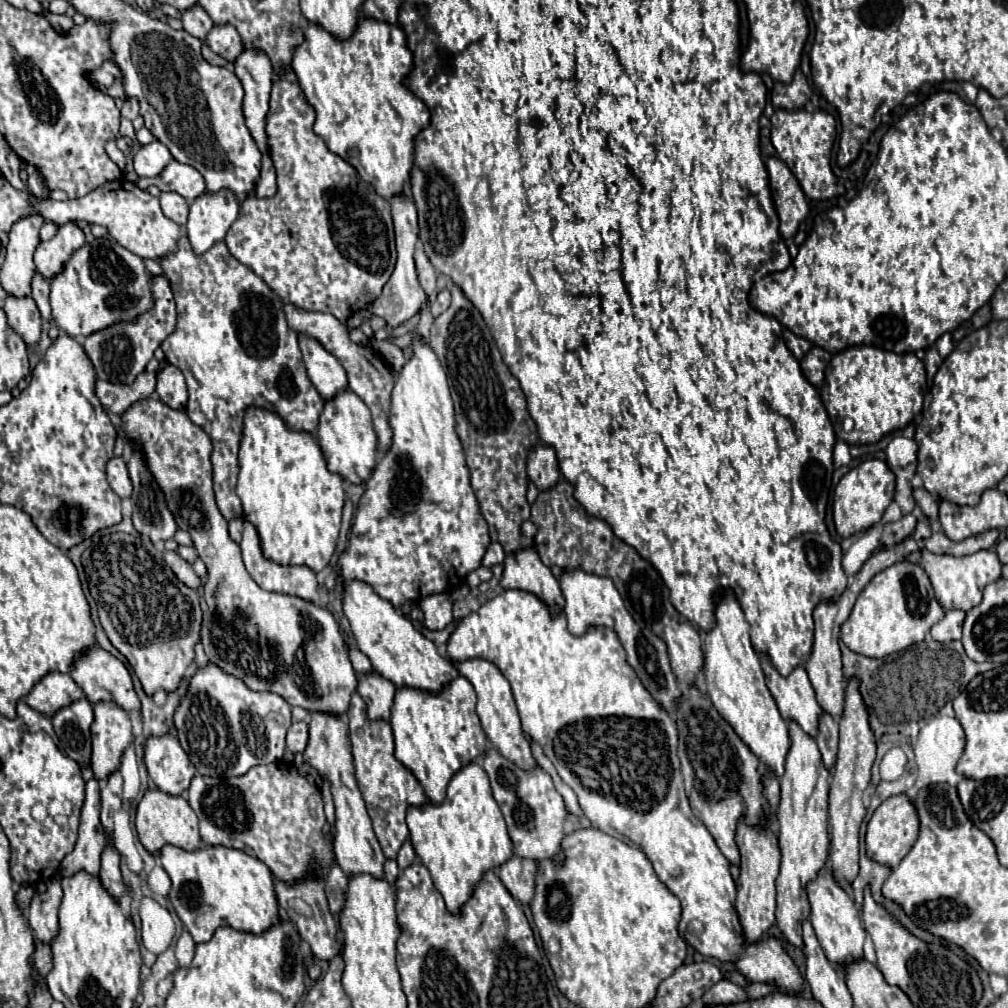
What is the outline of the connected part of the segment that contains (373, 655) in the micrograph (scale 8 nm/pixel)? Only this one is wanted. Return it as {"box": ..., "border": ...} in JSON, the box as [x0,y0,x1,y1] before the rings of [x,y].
{"box":[343,580,459,692],"border":[[[349,580],[343,584],[343,612],[351,624],[351,632],[359,650],[371,660],[373,668],[383,674],[383,678],[391,680],[397,688],[413,686],[437,692],[459,676],[455,666],[437,654],[435,644],[415,630],[411,620],[399,614],[389,600],[375,594],[369,584],[359,580]]]}

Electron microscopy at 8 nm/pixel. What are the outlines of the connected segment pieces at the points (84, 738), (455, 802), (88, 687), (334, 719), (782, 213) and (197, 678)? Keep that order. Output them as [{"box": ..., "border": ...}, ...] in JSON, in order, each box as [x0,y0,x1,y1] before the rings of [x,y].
[{"box":[51,698,93,766],"border":[[[87,698],[75,700],[51,716],[55,734],[61,738],[61,748],[79,766],[89,766],[91,762],[91,718],[93,710]]]},{"box":[407,760,513,912],"border":[[[477,760],[463,766],[451,778],[447,796],[441,804],[425,802],[421,806],[409,806],[407,826],[419,860],[429,868],[433,884],[443,894],[451,912],[467,902],[475,882],[479,882],[487,870],[501,866],[513,856],[503,814],[493,798],[489,778]]]},{"box":[71,646,141,712],"border":[[[93,646],[89,650],[85,650],[71,666],[71,678],[83,688],[83,692],[87,694],[87,698],[95,704],[101,702],[103,698],[111,698],[111,702],[119,702],[119,706],[123,706],[127,712],[131,710],[141,710],[139,698],[133,690],[133,680],[129,670],[125,668],[125,664],[121,660],[117,660],[113,654],[109,654],[107,650],[103,650],[101,646]]]},{"box":[303,712,385,878],"border":[[[311,712],[309,720],[309,742],[303,752],[303,758],[307,764],[311,764],[331,786],[333,802],[335,802],[335,856],[339,866],[347,876],[367,872],[371,876],[383,878],[383,862],[385,856],[381,852],[381,846],[375,838],[375,832],[371,828],[371,818],[365,810],[363,796],[355,782],[355,768],[353,768],[353,756],[351,756],[351,744],[347,736],[347,724],[341,716],[333,716],[327,712]]]},{"box":[767,158,809,238],"border":[[[779,158],[767,160],[767,172],[769,172],[769,186],[771,186],[771,200],[775,206],[775,212],[779,216],[779,234],[783,238],[791,238],[799,224],[807,218],[809,206],[805,200],[805,194],[797,182],[797,178],[791,174],[787,164]]]},{"box":[173,664,291,776],"border":[[[217,664],[197,666],[195,674],[189,678],[187,694],[179,700],[179,706],[173,714],[173,722],[177,722],[177,738],[187,752],[189,760],[203,776],[239,776],[245,774],[251,766],[279,762],[285,754],[285,734],[287,726],[291,726],[291,708],[289,704],[275,692],[255,692],[247,688],[241,678],[227,674]]]}]

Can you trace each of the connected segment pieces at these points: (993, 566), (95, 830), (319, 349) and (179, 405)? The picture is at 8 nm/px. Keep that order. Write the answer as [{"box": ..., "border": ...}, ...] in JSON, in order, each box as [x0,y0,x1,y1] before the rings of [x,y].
[{"box":[921,550,1001,610],"border":[[[929,550],[921,552],[921,568],[929,574],[929,580],[935,590],[937,602],[943,610],[971,610],[979,606],[983,598],[983,590],[989,582],[1001,578],[1001,562],[993,550],[979,550],[971,556],[947,556],[947,554],[931,554]]]},{"box":[61,778,107,874],"border":[[[91,778],[85,788],[85,802],[81,806],[81,824],[79,824],[79,838],[63,862],[61,874],[75,874],[75,870],[91,870],[91,874],[99,874],[99,856],[103,846],[107,844],[105,830],[99,820],[101,802],[99,802],[99,780]]]},{"box":[299,334,347,398],"border":[[[299,334],[299,348],[307,374],[321,398],[333,398],[339,390],[347,388],[347,376],[341,362],[331,352],[327,352],[323,344],[311,336]]]},{"box":[157,364,187,410],"border":[[[167,364],[163,370],[157,372],[157,388],[159,398],[167,406],[175,410],[183,410],[187,404],[187,384],[181,370],[173,364]]]}]

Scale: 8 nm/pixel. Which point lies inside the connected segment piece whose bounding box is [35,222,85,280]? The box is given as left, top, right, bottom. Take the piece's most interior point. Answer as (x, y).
(49, 257)

